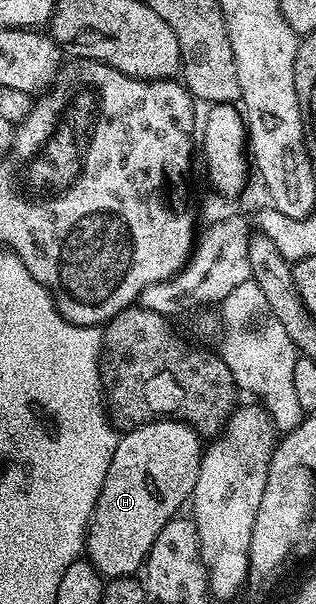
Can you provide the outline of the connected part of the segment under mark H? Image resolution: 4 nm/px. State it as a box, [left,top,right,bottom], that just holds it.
[85,420,204,578]

